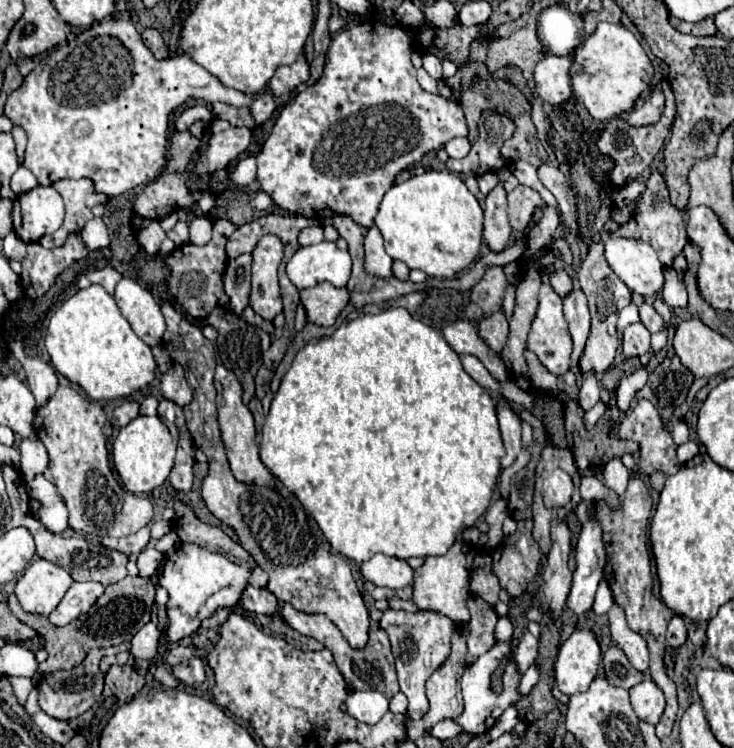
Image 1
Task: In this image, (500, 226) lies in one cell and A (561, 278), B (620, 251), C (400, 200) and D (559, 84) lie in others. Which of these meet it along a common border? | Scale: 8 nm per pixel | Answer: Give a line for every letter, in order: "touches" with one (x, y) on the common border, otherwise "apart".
A: apart
B: apart
C: touches (482, 224)
D: apart

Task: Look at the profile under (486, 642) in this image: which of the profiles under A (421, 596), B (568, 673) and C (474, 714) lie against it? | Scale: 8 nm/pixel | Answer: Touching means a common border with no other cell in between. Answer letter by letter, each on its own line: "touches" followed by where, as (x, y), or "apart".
A: touches (468, 610)
B: apart
C: touches (482, 655)

